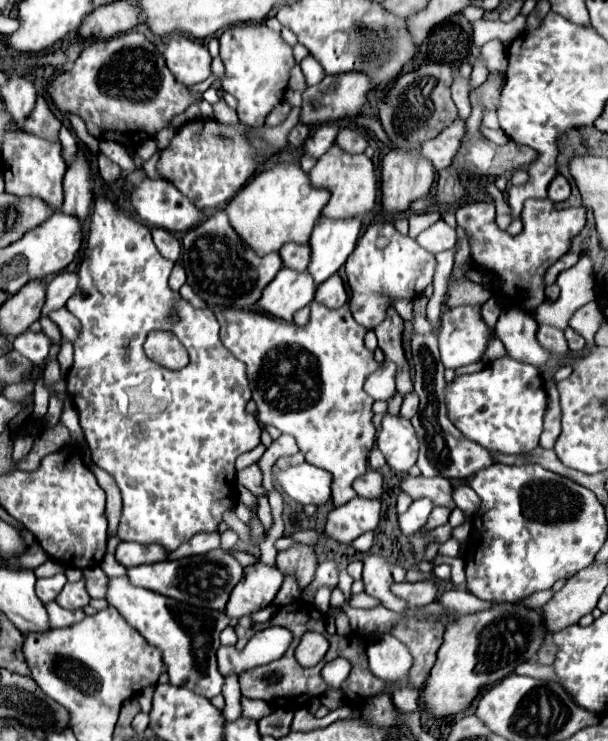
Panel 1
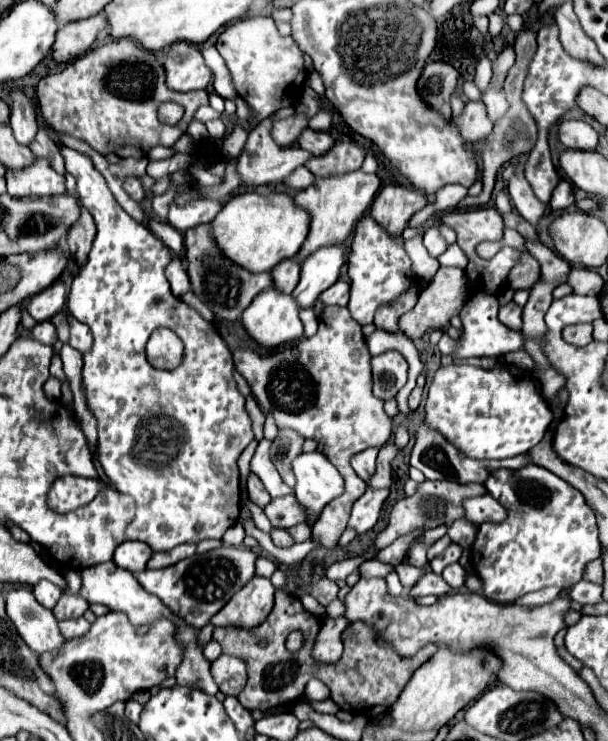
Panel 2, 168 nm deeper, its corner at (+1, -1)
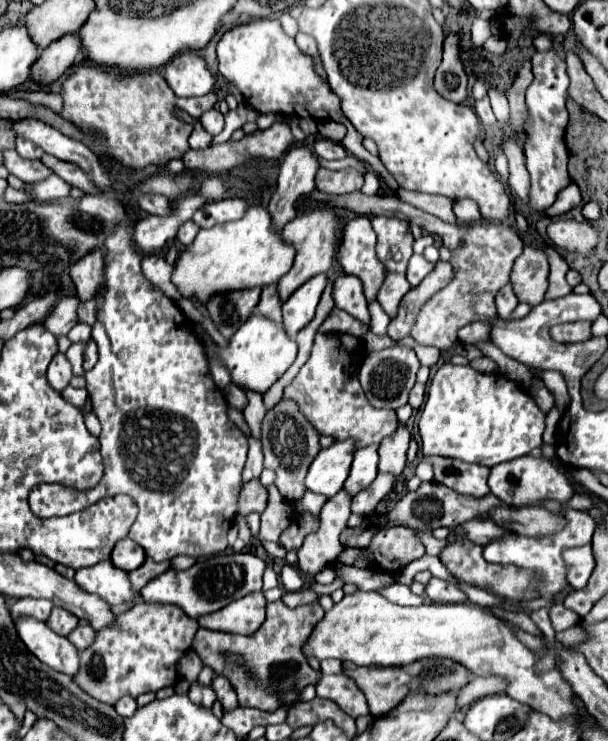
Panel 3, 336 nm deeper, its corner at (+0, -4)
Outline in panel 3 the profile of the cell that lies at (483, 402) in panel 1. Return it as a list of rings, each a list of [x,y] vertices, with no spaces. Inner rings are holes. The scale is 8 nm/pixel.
[[[444,364],[434,374],[420,414],[424,456],[446,456],[492,468],[494,464],[542,448],[544,458],[554,458],[554,446],[542,442],[546,414],[516,382],[502,374],[480,374],[470,366]]]

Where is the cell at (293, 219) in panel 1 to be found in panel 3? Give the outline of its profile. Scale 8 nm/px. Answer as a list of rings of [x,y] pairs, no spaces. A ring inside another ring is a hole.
[[[250,206],[242,220],[200,230],[194,242],[178,256],[172,272],[172,284],[184,298],[194,298],[200,304],[206,304],[214,294],[220,292],[256,286],[264,288],[278,282],[290,270],[294,254],[294,248],[284,244],[280,234],[272,232],[268,210],[262,206]]]

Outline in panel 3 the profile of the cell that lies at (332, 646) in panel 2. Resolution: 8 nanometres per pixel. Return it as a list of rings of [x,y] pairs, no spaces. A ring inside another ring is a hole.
[[[322,662],[322,680],[316,684],[316,694],[334,700],[352,718],[370,712],[364,692],[360,692],[356,682],[344,674],[342,662]]]

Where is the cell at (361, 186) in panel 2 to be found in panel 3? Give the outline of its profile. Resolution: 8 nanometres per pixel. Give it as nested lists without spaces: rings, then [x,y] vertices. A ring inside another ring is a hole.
[[[316,206],[312,212],[308,210],[304,214],[298,214],[292,222],[288,222],[284,226],[284,232],[282,234],[284,234],[282,240],[286,244],[294,246],[294,250],[296,250],[296,258],[294,258],[292,268],[278,282],[278,296],[280,296],[282,302],[286,302],[288,296],[296,288],[300,288],[306,280],[310,280],[312,276],[324,274],[332,266],[334,256],[336,256],[336,246],[338,246],[338,218],[336,218],[336,214],[330,208]]]

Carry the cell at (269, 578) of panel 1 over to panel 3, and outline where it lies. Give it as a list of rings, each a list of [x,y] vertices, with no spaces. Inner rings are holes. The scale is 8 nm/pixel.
[[[254,592],[252,596],[244,596],[222,608],[220,612],[212,612],[208,616],[200,616],[198,624],[208,630],[234,632],[234,634],[252,634],[264,622],[266,600],[262,592]]]

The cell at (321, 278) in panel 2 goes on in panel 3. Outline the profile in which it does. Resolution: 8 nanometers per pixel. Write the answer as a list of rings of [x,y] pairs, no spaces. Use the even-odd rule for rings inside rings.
[[[326,274],[310,278],[302,284],[284,304],[282,304],[282,318],[284,318],[284,332],[294,338],[312,318],[318,306],[320,294],[326,286]]]

